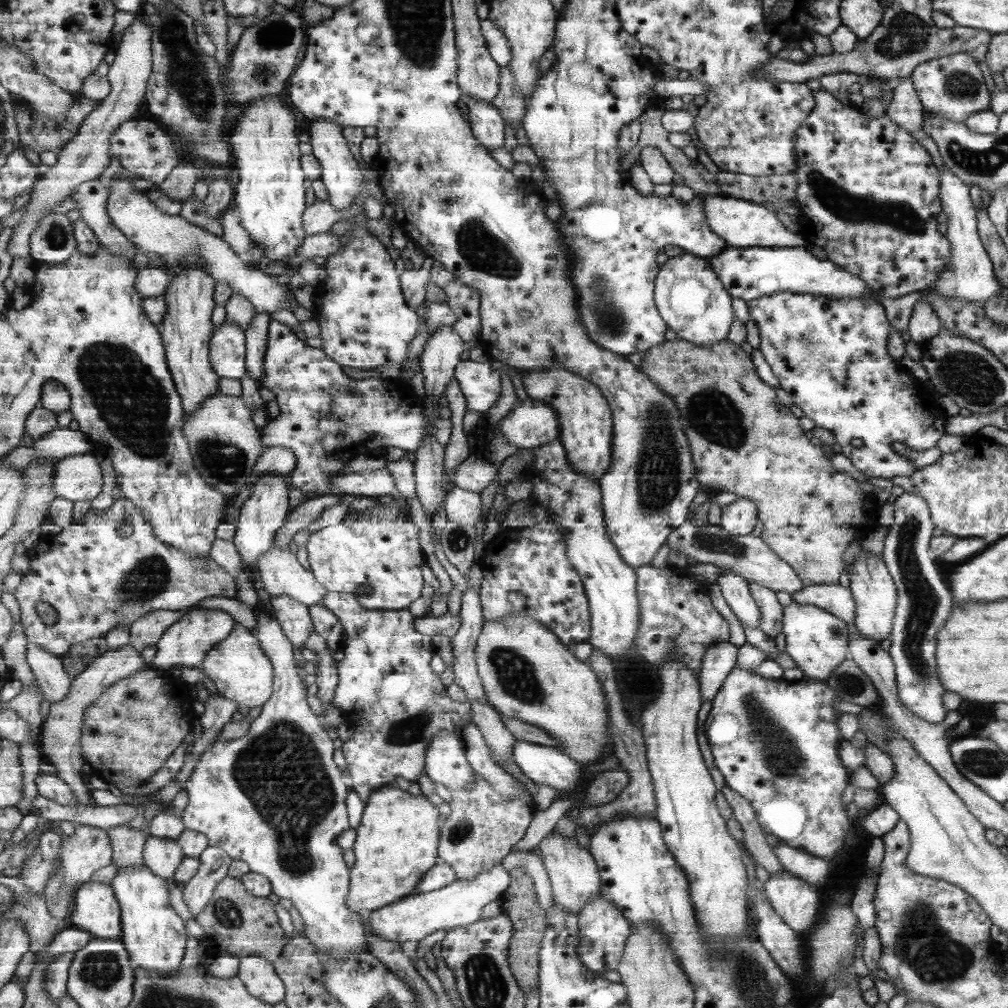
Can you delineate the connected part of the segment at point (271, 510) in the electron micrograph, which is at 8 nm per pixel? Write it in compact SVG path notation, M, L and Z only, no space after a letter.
M269 473L257 480L251 495L241 506L239 517L236 520L234 543L242 556L244 564L254 573L257 572L257 562L264 554L276 546L275 536L279 528L288 521L293 508L290 503L289 479L280 474Z

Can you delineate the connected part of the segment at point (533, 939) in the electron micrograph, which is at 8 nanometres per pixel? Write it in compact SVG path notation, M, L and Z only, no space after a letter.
M517 867L510 873L512 881L501 898L501 910L510 916L514 924L514 935L510 946L512 973L516 975L525 996L529 996L531 992L540 994L540 953L548 927L548 911L541 906L536 893L536 884L526 868Z

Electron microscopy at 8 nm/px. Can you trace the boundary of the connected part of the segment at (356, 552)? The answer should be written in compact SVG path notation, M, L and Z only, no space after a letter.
M396 500L398 507L380 505L376 503L375 507L365 510L349 510L348 517L342 522L335 525L329 525L325 528L314 531L307 540L307 551L309 564L312 572L316 576L316 579L324 584L329 591L339 593L351 593L357 597L357 600L361 603L361 606L371 610L405 610L409 608L413 602L418 598L421 598L421 590L425 586L425 580L423 580L423 570L421 566L426 564L426 558L424 558L424 550L420 543L420 530L419 527L411 520L410 513L403 513L400 507L404 504L403 500Z

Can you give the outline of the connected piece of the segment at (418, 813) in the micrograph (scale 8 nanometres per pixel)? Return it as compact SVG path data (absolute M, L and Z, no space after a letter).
M387 786L373 792L368 799L353 848L356 860L351 871L352 879L347 900L348 907L355 913L370 913L415 894L414 890L420 884L421 877L431 870L439 859L437 846L441 838L441 826L437 822L439 822L441 812L433 802L430 802L429 797L422 794L413 795L406 790Z

